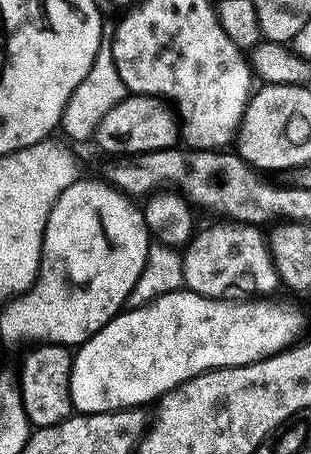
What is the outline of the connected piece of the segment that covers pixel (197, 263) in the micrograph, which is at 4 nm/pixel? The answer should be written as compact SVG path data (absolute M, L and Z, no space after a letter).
M220 220L217 226L197 229L192 241L183 251L183 285L195 294L207 298L224 298L227 290L241 290L244 296L272 296L276 286L281 285L280 273L272 259L270 242L252 224Z

